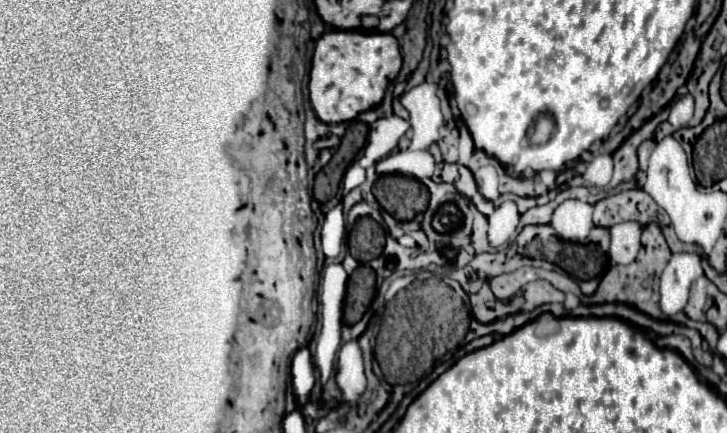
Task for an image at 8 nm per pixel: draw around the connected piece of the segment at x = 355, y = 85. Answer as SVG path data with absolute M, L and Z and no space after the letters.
M328 31L318 39L310 69L310 103L322 123L344 123L382 103L388 83L398 75L402 55L390 33Z

